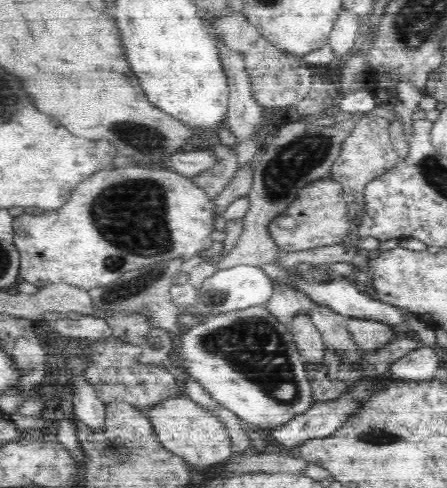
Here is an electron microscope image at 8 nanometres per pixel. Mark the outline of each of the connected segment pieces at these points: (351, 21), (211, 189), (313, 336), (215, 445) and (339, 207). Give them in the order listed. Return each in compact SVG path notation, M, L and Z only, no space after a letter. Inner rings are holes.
M340 10L336 24L330 32L330 44L336 51L337 61L339 62L349 51L355 48L359 41L360 19L361 16L357 13L354 14L350 10Z
M216 144L210 149L214 162L202 168L198 174L188 179L202 189L209 199L215 199L232 181L239 169L237 156L232 149Z
M296 316L294 322L287 327L287 332L306 365L320 368L326 362L326 345L309 316Z
M186 395L170 397L155 403L146 412L148 412L148 419L152 423L153 434L157 436L158 443L184 461L192 470L203 469L226 459L232 453L231 441L228 429L224 428L225 425L208 409L192 401Z
M330 178L320 179L304 186L292 200L292 204L284 210L283 214L288 214L297 220L292 229L280 229L280 226L277 226L276 222L272 220L266 222L264 227L280 254L302 253L325 246L342 245L346 243L346 234L350 230L351 223L351 220L346 216L346 206L343 186Z

